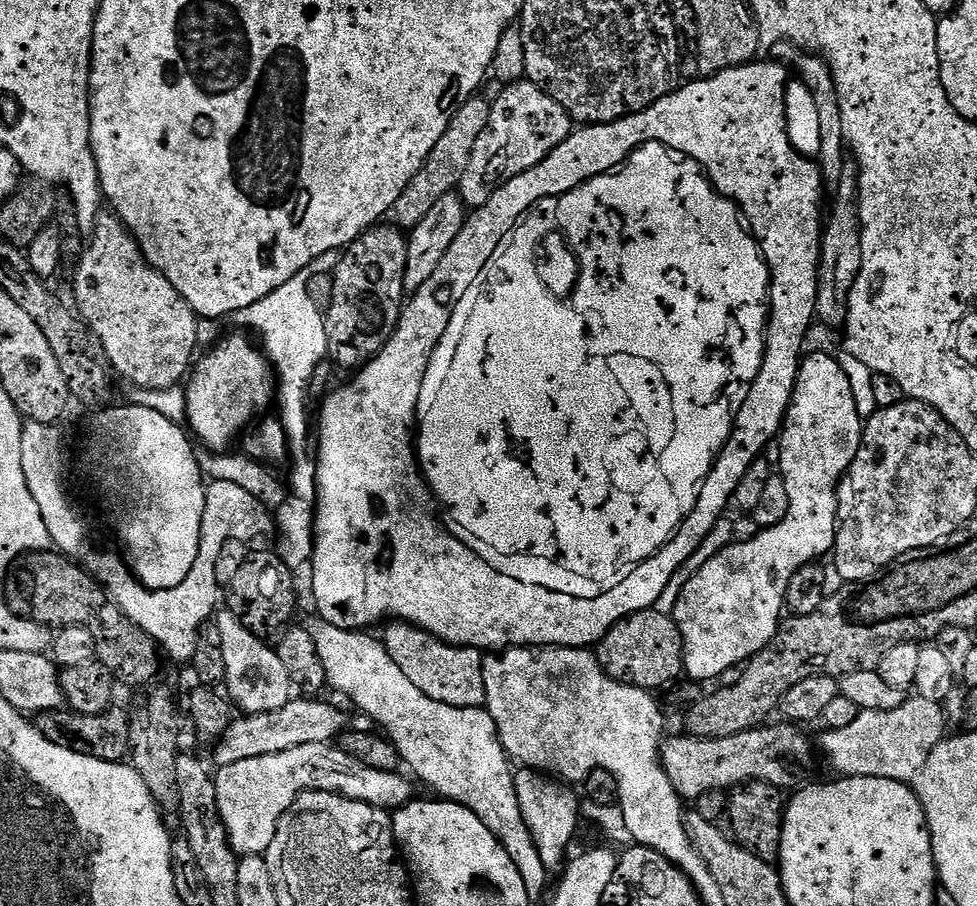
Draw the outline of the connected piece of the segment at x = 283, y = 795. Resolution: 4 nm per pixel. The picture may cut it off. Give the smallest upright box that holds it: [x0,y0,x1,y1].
[214,743,414,857]

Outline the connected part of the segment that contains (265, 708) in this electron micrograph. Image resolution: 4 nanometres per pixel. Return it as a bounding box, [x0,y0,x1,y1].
[214,611,294,714]

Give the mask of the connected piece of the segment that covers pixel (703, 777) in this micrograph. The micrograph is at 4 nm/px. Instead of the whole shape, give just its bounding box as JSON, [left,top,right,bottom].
[660,722,816,802]

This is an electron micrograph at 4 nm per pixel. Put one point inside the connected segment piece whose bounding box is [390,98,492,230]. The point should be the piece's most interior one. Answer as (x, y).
(441, 173)

